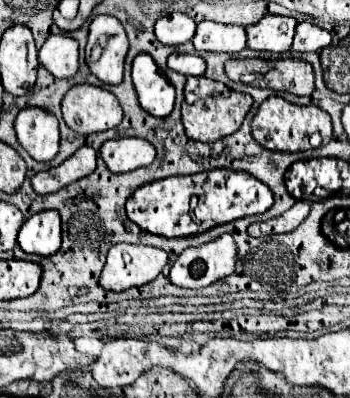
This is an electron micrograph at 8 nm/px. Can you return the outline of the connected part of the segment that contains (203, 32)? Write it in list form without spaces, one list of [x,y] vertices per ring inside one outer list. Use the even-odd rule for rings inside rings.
[[[199,22],[197,32],[193,36],[193,46],[209,46],[203,50],[211,52],[241,52],[245,44],[245,28],[243,26],[231,26],[231,24],[219,24],[219,22]]]

